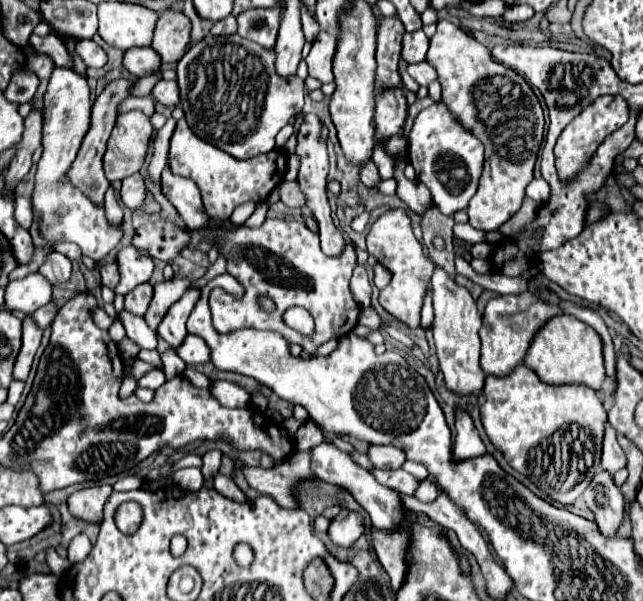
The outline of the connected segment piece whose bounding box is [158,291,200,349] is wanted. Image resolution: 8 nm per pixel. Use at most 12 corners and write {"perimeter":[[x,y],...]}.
{"perimeter":[[186,291],[162,323],[158,335],[178,349],[200,291]]}

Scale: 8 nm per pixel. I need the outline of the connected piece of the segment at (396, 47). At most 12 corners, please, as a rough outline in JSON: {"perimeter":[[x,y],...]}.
{"perimeter":[[382,17],[376,47],[378,89],[402,85],[404,25]]}

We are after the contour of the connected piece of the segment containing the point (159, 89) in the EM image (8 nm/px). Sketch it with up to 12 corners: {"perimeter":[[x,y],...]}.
{"perimeter":[[158,81],[152,97],[162,105],[178,105],[176,81]]}

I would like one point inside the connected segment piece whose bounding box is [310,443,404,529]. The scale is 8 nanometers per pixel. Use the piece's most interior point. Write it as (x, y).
(334, 466)

